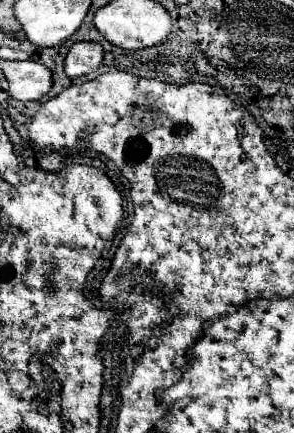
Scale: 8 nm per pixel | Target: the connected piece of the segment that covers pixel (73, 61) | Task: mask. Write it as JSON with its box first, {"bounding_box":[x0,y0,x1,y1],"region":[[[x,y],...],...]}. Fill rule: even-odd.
{"bounding_box":[65,41,103,79],"region":[[[81,41],[75,43],[65,57],[65,73],[69,79],[93,73],[103,63],[103,47],[99,43]]]}

